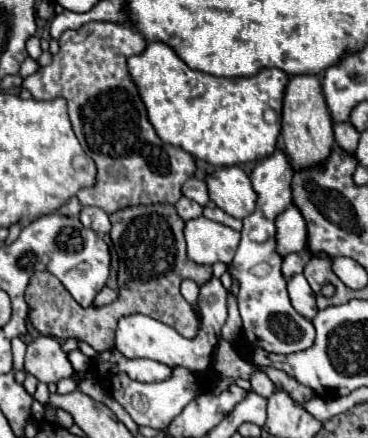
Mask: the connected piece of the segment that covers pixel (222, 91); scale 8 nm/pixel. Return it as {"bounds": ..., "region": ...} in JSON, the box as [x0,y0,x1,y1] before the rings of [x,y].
{"bounds":[129,41,289,167],"region":[[[153,41],[147,45],[147,49],[141,55],[135,55],[129,59],[129,73],[139,87],[141,99],[147,107],[149,121],[155,127],[157,135],[163,143],[183,147],[193,157],[207,161],[217,167],[225,165],[241,165],[247,161],[259,161],[269,157],[277,149],[277,139],[281,131],[281,123],[269,125],[263,119],[263,113],[267,109],[275,109],[281,113],[283,107],[283,93],[289,81],[289,75],[281,69],[261,69],[253,77],[215,77],[203,71],[189,69],[175,49],[169,45],[163,45],[161,41]]]}

